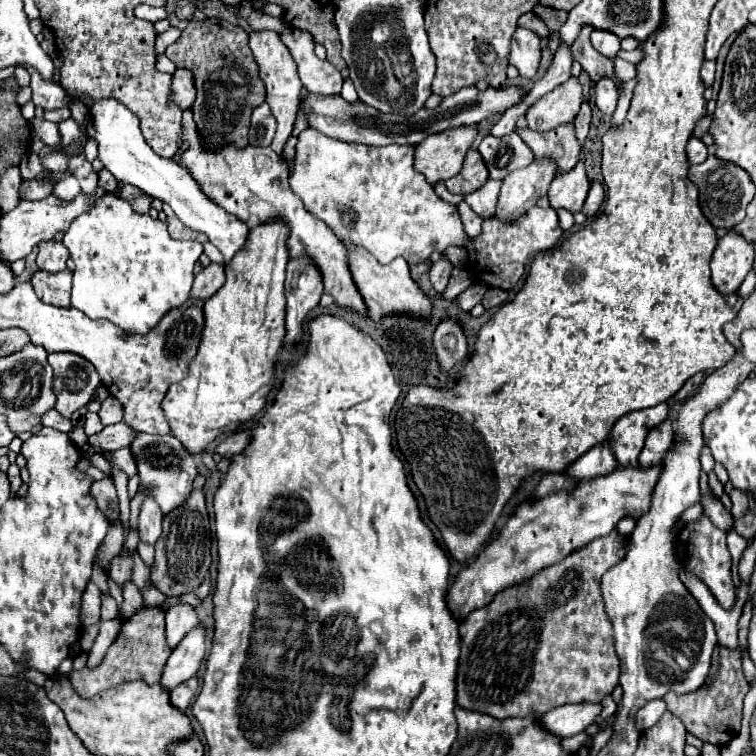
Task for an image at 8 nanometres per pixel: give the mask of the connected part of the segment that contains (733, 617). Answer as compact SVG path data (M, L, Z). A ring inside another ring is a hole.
M681 568L679 578L687 586L687 590L693 592L701 610L713 620L715 632L719 636L719 644L725 646L725 648L737 648L737 620L739 620L742 607L747 600L749 585L741 582L740 600L736 602L735 608L733 610L723 610L717 604L717 600L713 598L713 594L709 592L709 588L691 570Z

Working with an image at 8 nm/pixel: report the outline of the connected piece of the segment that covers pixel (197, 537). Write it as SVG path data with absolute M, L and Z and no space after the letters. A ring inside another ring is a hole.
M193 490L189 502L181 504L175 514L175 536L167 532L155 544L155 564L151 566L151 582L157 590L167 596L179 596L193 592L201 586L211 566L211 536L209 536L209 514L205 508L205 498L201 490Z

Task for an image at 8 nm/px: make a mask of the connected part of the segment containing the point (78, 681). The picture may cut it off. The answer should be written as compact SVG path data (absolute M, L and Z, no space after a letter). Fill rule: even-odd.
M141 608L129 622L123 624L117 640L111 644L105 656L105 662L99 668L95 670L83 668L81 672L71 672L69 678L75 692L81 698L92 698L101 693L101 690L107 690L107 688L119 686L121 682L131 682L131 680L143 680L153 685L160 681L163 666L169 654L171 650L169 646L165 646L165 612L161 608ZM155 668L157 668L157 674L155 674Z

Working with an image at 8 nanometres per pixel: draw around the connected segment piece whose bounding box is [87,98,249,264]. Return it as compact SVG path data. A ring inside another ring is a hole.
M111 98L101 102L91 102L89 110L91 110L91 120L87 124L87 132L99 142L99 160L105 164L105 168L119 182L137 186L141 192L169 204L185 226L207 234L211 244L217 246L219 252L223 254L225 264L231 262L233 254L237 254L237 250L243 248L249 228L239 218L233 218L233 214L225 212L221 206L209 200L183 166L153 154L151 146L143 140L137 116L125 110L121 102L113 102Z

